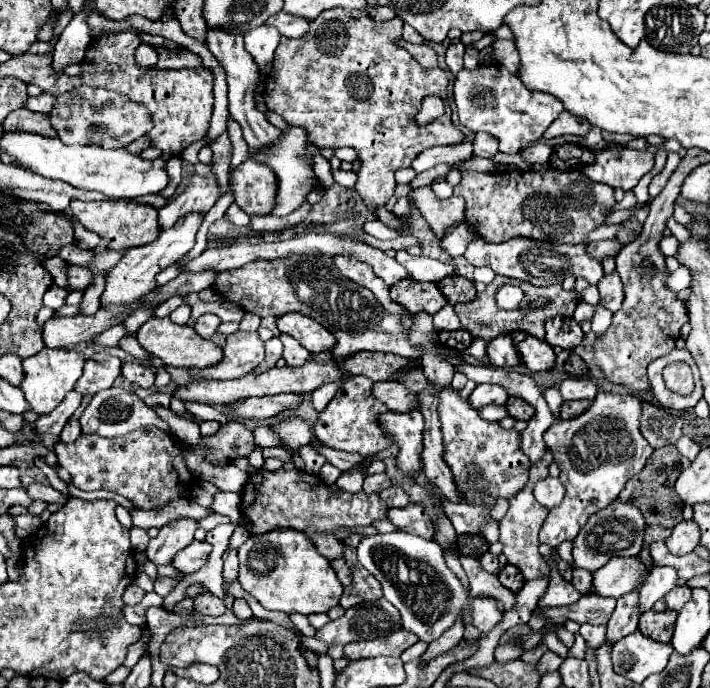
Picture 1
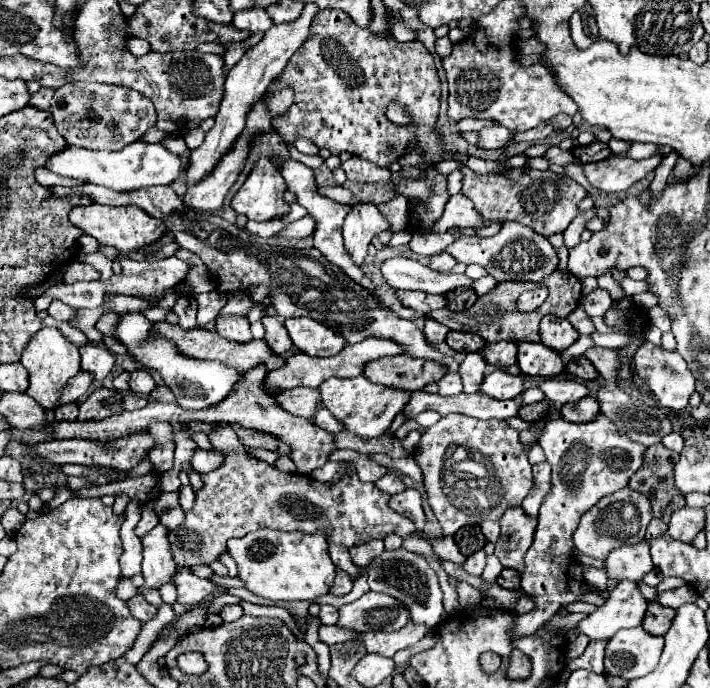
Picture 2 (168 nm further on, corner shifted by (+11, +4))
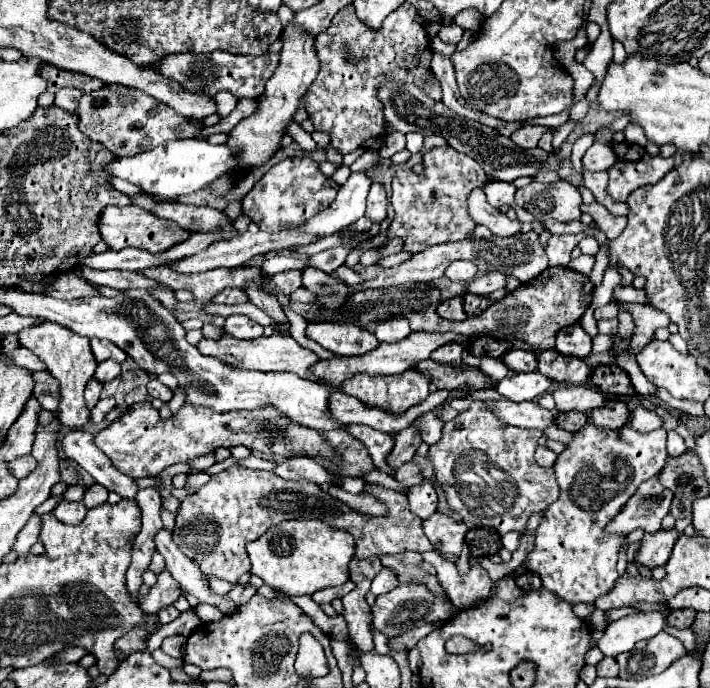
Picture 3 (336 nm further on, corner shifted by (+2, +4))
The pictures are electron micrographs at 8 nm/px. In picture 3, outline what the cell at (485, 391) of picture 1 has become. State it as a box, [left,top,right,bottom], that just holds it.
[497,372,553,402]

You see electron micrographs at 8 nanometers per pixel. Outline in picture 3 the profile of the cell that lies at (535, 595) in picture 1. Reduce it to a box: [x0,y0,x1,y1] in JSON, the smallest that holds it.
[525,424,667,604]

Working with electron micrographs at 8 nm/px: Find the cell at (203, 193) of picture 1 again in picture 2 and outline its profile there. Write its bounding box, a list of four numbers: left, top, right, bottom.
[184,4,318,188]

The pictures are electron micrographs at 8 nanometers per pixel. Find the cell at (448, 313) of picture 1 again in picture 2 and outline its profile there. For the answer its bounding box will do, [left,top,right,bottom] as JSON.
[424,316,450,342]

